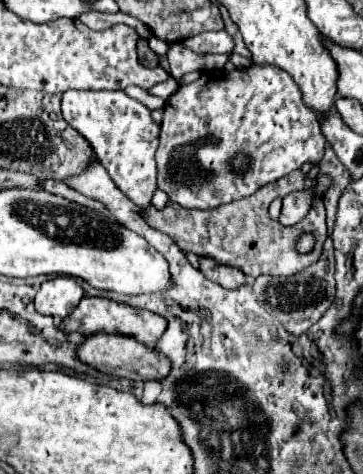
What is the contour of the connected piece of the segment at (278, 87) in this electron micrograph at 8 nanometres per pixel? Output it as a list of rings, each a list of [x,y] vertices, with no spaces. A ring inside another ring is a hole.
[[[250,66],[232,72],[208,70],[192,82],[180,86],[164,104],[164,118],[160,124],[160,146],[156,150],[158,164],[158,188],[164,190],[170,202],[184,208],[210,210],[226,202],[252,196],[264,184],[280,180],[290,172],[298,170],[304,162],[316,164],[322,160],[326,150],[326,140],[316,114],[304,106],[302,94],[292,82],[292,78],[274,66]],[[192,94],[210,94],[192,104]],[[236,154],[250,158],[244,172],[234,172],[230,160]]]

